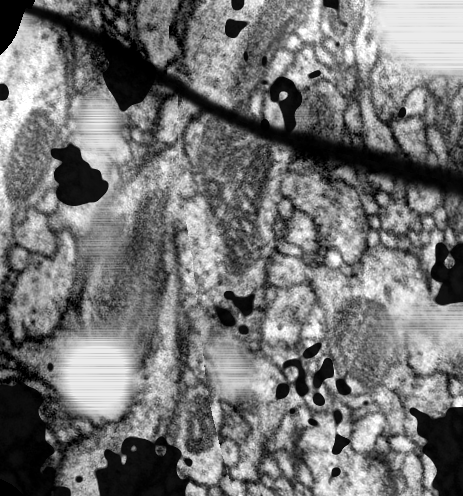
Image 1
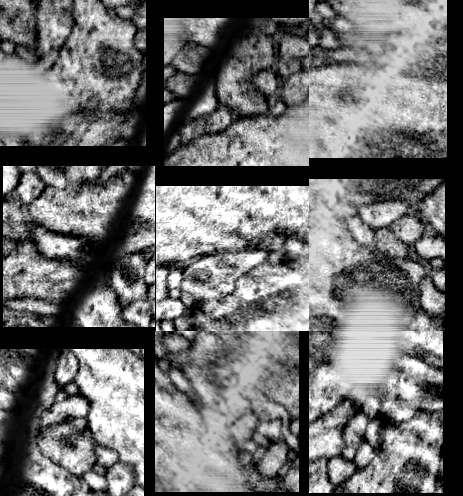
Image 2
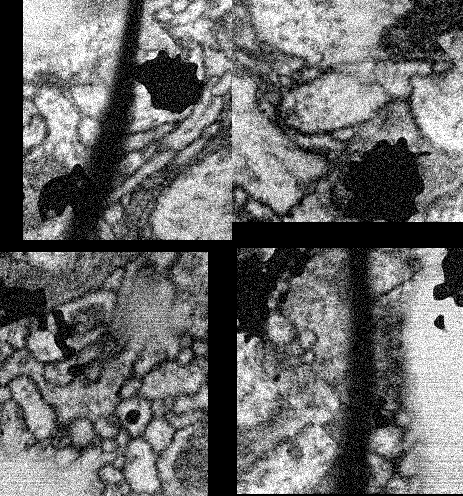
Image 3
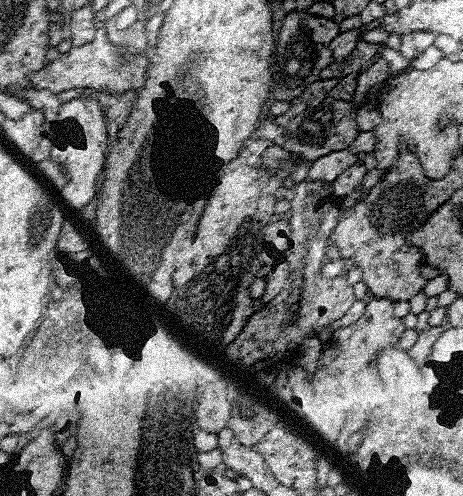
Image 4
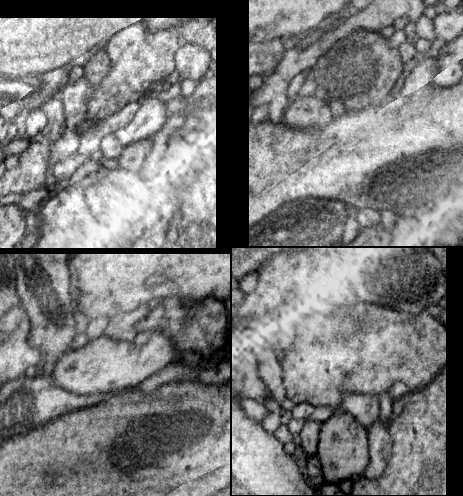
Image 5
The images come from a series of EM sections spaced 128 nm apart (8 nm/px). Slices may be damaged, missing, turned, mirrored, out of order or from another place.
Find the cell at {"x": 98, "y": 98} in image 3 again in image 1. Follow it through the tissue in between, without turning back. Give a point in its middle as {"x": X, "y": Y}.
{"x": 302, "y": 230}

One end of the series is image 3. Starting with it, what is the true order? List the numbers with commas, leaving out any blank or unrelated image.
3, 1, 4, 5, 2

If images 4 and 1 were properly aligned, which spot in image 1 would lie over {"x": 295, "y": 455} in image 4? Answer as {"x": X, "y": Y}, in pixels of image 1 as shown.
{"x": 380, "y": 97}

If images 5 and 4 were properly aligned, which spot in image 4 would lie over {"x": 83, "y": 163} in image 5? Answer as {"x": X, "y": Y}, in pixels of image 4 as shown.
{"x": 361, "y": 116}

